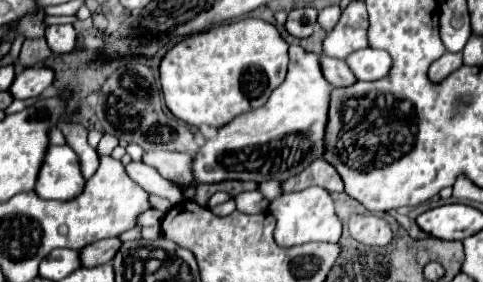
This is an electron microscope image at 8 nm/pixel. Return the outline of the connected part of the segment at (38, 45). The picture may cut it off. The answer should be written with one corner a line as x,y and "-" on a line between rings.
43,38
41,40
25,40
17,62
21,68
27,68
27,66
35,66
35,64
45,62
47,58
51,58
51,54
53,52
49,50
49,46

